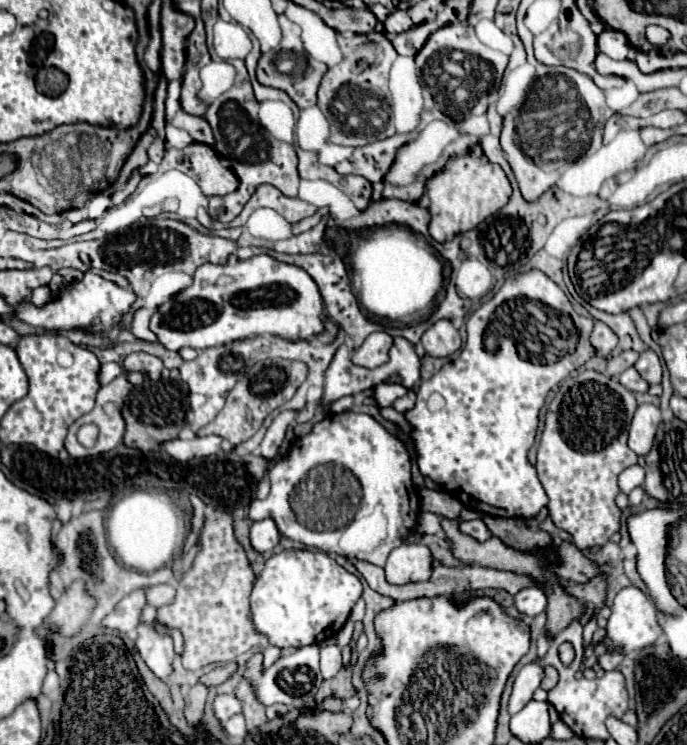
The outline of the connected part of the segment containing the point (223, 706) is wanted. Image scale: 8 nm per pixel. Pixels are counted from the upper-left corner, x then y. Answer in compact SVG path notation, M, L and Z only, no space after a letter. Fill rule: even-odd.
M216 696L214 704L212 704L212 710L214 710L214 716L224 722L228 720L232 714L236 712L242 712L242 704L236 696Z

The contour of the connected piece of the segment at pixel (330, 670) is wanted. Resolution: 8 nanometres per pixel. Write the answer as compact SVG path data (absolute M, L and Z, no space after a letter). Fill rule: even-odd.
M336 644L320 650L320 668L322 668L324 680L330 680L338 674L338 670L342 668L342 656L340 656L340 648Z

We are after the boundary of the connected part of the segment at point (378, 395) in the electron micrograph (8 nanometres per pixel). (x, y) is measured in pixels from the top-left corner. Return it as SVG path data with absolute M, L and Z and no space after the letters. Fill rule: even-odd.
M378 384L374 388L374 400L376 400L376 406L378 408L386 408L386 406L392 406L398 398L402 398L408 390L400 384Z

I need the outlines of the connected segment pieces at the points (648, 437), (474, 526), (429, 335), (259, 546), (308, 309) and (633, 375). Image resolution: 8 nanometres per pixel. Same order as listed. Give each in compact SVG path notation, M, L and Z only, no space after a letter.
M640 404L632 424L630 424L630 436L628 446L636 452L636 456L646 456L650 452L650 446L654 442L658 426L662 422L660 408L654 404Z
M480 518L462 522L462 524L460 524L460 530L462 530L462 534L472 536L472 538L474 538L474 540L478 540L478 542L486 542L486 540L492 536Z
M438 320L424 332L422 346L428 356L434 358L452 356L460 348L460 334L450 320Z
M270 518L268 520L260 520L260 522L252 522L248 538L250 538L252 548L256 552L260 552L260 554L270 552L280 542L280 534L276 530L276 524Z
M268 254L234 264L202 264L192 284L158 306L150 330L166 350L212 348L238 338L272 334L288 342L310 340L324 332L324 302L316 282L298 266L274 260Z
M628 368L620 374L620 384L632 392L648 392L648 382L638 374L636 368Z

